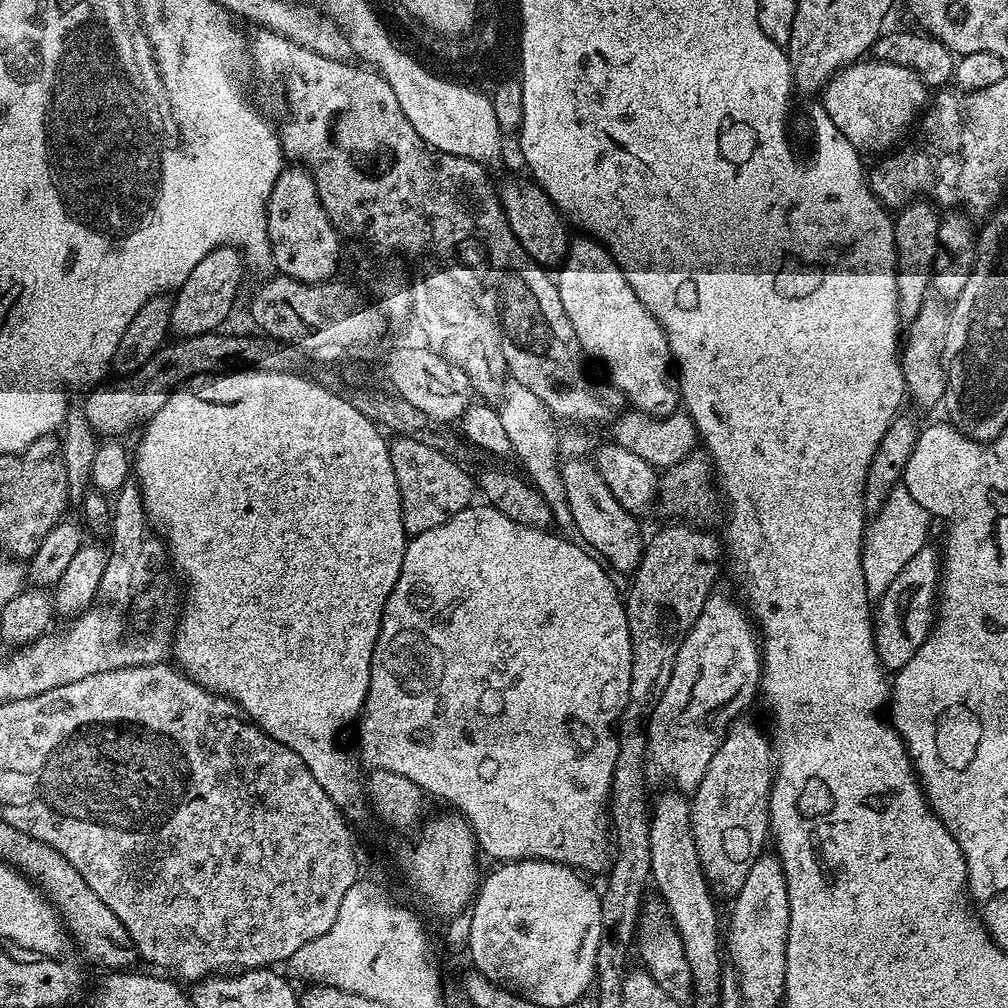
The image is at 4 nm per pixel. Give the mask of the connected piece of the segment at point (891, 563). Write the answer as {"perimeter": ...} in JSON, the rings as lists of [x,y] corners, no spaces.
{"perimeter":[[[890,498],[887,503],[875,513],[876,520],[867,525],[862,552],[862,574],[866,578],[866,590],[869,597],[879,598],[884,591],[898,578],[898,570],[918,554],[928,543],[928,523],[930,517],[922,506],[912,503],[911,499],[896,500]]]}

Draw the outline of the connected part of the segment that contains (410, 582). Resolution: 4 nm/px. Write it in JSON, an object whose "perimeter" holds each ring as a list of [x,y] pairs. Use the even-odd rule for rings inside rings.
{"perimeter":[[[480,502],[480,505],[478,505],[478,504],[479,504],[479,503],[477,503],[477,504],[476,504],[476,505],[475,505],[475,506],[469,506],[469,507],[466,507],[466,508],[464,508],[464,509],[462,509],[462,511],[461,511],[461,512],[456,512],[456,513],[454,513],[454,515],[452,515],[452,517],[450,517],[450,518],[449,518],[449,520],[447,520],[447,521],[446,521],[446,522],[442,522],[442,526],[434,526],[434,530],[426,530],[426,531],[425,531],[425,532],[423,532],[423,533],[422,533],[422,534],[418,534],[418,535],[417,535],[417,536],[413,536],[413,537],[411,537],[411,539],[409,539],[409,540],[408,540],[408,541],[407,541],[407,543],[405,543],[405,545],[404,545],[404,557],[403,557],[403,558],[402,558],[402,570],[401,570],[401,571],[400,571],[400,573],[399,573],[399,574],[398,574],[398,582],[394,582],[394,590],[390,590],[390,598],[389,598],[389,599],[388,599],[388,601],[387,601],[387,602],[386,602],[386,606],[385,606],[385,607],[384,607],[384,613],[383,613],[383,614],[382,614],[382,622],[381,622],[381,623],[380,623],[380,629],[379,629],[379,630],[378,630],[378,642],[377,642],[377,643],[376,643],[376,645],[375,645],[375,646],[374,646],[374,654],[373,654],[373,655],[372,655],[372,665],[371,665],[371,666],[370,666],[370,686],[369,686],[369,687],[368,687],[368,697],[367,697],[367,698],[366,698],[366,702],[365,702],[365,703],[364,703],[364,711],[363,711],[363,713],[362,713],[362,715],[361,715],[361,716],[360,716],[360,717],[359,717],[359,720],[358,720],[358,728],[359,728],[359,724],[360,724],[360,748],[359,748],[359,747],[358,747],[358,756],[359,756],[359,759],[360,759],[360,760],[361,760],[361,761],[363,761],[363,763],[364,763],[364,764],[365,764],[365,765],[367,765],[367,767],[368,767],[368,768],[369,768],[369,769],[373,769],[373,768],[381,768],[381,769],[382,769],[382,770],[394,770],[394,774],[402,774],[402,778],[410,778],[410,782],[414,782],[414,783],[415,783],[415,784],[417,784],[417,785],[418,785],[418,787],[419,787],[419,788],[421,788],[421,789],[422,789],[422,790],[423,790],[423,792],[424,792],[424,793],[426,793],[426,794],[427,794],[427,795],[428,795],[428,796],[429,796],[429,797],[432,797],[432,796],[437,796],[437,798],[438,798],[438,799],[440,799],[440,800],[445,800],[445,802],[446,802],[446,803],[448,803],[448,804],[449,804],[449,806],[450,806],[450,807],[452,807],[452,808],[449,808],[449,809],[452,809],[452,810],[455,810],[455,811],[456,811],[456,812],[457,812],[457,813],[459,813],[459,815],[461,815],[461,816],[463,816],[463,817],[464,817],[464,819],[465,819],[465,820],[467,820],[467,821],[468,821],[468,825],[469,825],[469,826],[471,826],[471,828],[472,828],[472,833],[474,833],[474,835],[476,835],[476,842],[477,842],[477,845],[478,845],[478,848],[479,848],[479,851],[480,851],[480,852],[481,852],[481,853],[483,853],[483,855],[484,855],[484,852],[485,852],[485,854],[486,854],[486,855],[488,855],[488,856],[493,856],[493,858],[494,858],[494,859],[496,859],[496,862],[511,862],[511,861],[513,861],[513,860],[549,860],[549,861],[550,861],[550,862],[554,862],[554,863],[555,863],[555,864],[564,864],[564,865],[566,865],[566,867],[568,867],[568,868],[575,868],[575,869],[577,869],[577,870],[579,870],[579,871],[580,871],[580,872],[581,872],[581,873],[584,873],[584,874],[589,874],[589,873],[588,873],[588,872],[604,872],[604,873],[607,873],[607,872],[608,872],[608,871],[609,871],[609,868],[610,868],[610,861],[611,861],[611,860],[612,860],[612,859],[613,859],[613,856],[614,856],[614,852],[613,852],[613,849],[612,849],[612,848],[611,848],[611,847],[610,847],[610,848],[609,848],[609,849],[608,849],[608,840],[609,840],[609,844],[610,844],[610,805],[609,805],[609,796],[610,796],[610,795],[611,795],[611,793],[612,793],[612,779],[613,779],[613,778],[614,778],[614,768],[615,768],[615,762],[616,762],[616,761],[617,761],[617,759],[618,759],[618,750],[619,750],[619,738],[618,738],[618,736],[617,736],[617,728],[619,728],[619,727],[620,727],[620,719],[621,719],[621,716],[622,716],[622,715],[623,715],[623,713],[624,713],[624,708],[625,708],[625,707],[626,707],[626,706],[627,706],[627,702],[628,702],[628,691],[629,691],[629,690],[630,690],[630,676],[631,676],[631,642],[630,642],[630,631],[628,631],[628,630],[627,630],[627,610],[626,610],[626,608],[625,608],[625,601],[624,601],[624,600],[623,600],[623,599],[622,599],[622,593],[621,593],[621,592],[619,592],[619,591],[618,591],[618,590],[617,590],[617,589],[616,589],[616,588],[615,588],[615,586],[614,586],[614,584],[613,584],[613,583],[612,583],[612,582],[611,582],[611,580],[610,580],[610,578],[609,578],[609,577],[608,577],[608,576],[607,576],[607,574],[606,574],[606,572],[605,572],[605,571],[604,571],[604,570],[602,570],[602,566],[598,566],[598,563],[596,563],[596,562],[594,562],[594,561],[593,561],[593,559],[591,559],[591,558],[590,558],[590,557],[589,557],[589,555],[587,555],[587,554],[586,554],[586,550],[585,550],[585,549],[584,549],[584,547],[583,547],[583,546],[581,546],[581,545],[579,545],[579,544],[572,544],[572,543],[571,543],[571,542],[570,542],[570,541],[566,541],[566,540],[564,540],[564,538],[563,538],[563,535],[560,535],[560,534],[557,534],[557,533],[556,533],[556,532],[555,532],[555,531],[552,531],[552,530],[545,530],[545,529],[542,529],[542,528],[527,528],[527,527],[526,527],[526,526],[522,526],[522,525],[521,525],[521,524],[519,524],[519,523],[518,523],[518,522],[514,522],[514,521],[513,521],[513,520],[511,520],[511,519],[510,519],[510,518],[506,518],[506,514],[502,514],[502,513],[501,513],[501,512],[499,512],[499,511],[498,511],[498,509],[497,509],[497,508],[493,508],[493,507],[491,507],[491,506],[489,506],[489,505],[488,505],[488,504],[487,504],[487,503],[484,503],[484,502]]]}

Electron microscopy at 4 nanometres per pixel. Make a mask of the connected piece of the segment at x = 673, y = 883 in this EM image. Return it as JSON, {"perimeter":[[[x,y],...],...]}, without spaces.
{"perimeter":[[[667,790],[653,803],[649,824],[651,846],[651,881],[655,882],[657,895],[668,908],[669,921],[683,942],[697,995],[706,998],[719,995],[722,979],[722,938],[718,936],[718,912],[710,894],[710,882],[701,868],[697,844],[694,842],[691,803],[676,790]]]}

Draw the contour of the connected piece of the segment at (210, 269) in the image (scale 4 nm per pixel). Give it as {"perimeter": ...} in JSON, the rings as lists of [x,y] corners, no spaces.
{"perimeter":[[[225,246],[206,254],[206,258],[202,258],[202,262],[198,262],[198,266],[190,270],[182,287],[175,289],[171,331],[176,332],[175,335],[180,338],[217,331],[236,304],[244,272],[246,273],[246,265],[238,248]]]}

